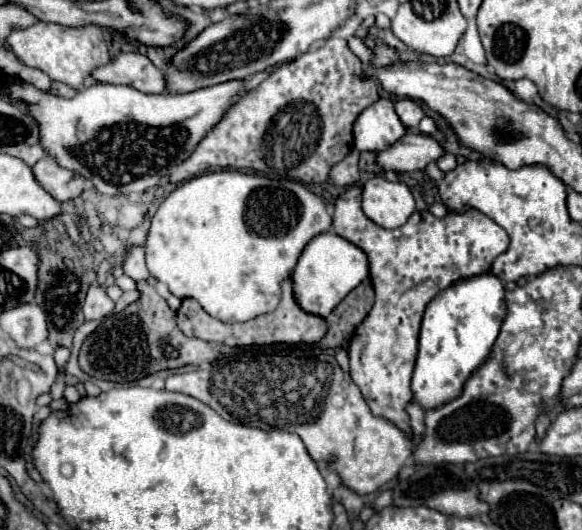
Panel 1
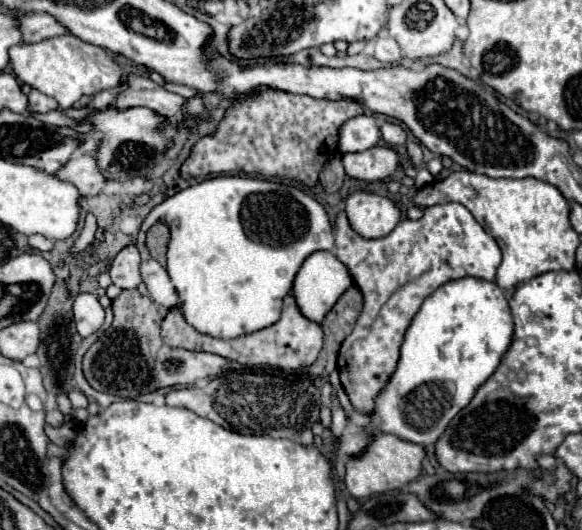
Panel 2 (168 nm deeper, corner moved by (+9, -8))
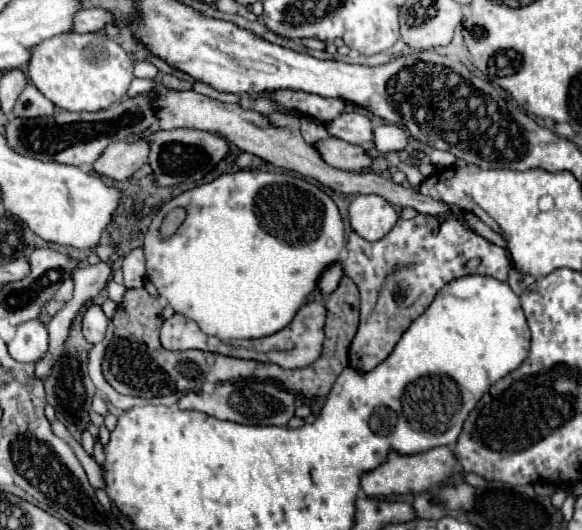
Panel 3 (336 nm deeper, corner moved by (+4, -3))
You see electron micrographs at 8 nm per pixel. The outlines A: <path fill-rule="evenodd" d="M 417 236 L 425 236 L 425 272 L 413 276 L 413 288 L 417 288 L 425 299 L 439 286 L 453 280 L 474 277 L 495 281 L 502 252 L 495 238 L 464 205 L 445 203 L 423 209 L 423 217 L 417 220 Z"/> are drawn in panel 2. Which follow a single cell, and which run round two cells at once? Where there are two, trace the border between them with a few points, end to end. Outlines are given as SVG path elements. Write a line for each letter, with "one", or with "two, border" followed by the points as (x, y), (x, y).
A: one

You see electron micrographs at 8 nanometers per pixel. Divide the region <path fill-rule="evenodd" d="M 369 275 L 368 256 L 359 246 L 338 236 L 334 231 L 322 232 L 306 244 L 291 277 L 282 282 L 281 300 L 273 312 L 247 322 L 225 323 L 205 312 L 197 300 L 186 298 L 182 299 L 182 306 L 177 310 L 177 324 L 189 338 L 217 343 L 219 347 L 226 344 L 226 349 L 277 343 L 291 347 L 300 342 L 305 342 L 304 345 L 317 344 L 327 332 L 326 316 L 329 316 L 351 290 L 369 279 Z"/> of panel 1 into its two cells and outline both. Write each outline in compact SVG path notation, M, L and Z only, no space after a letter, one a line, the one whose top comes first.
M334 231L322 232L306 244L291 274L293 294L302 310L326 319L330 312L361 282L369 279L365 252Z
M291 277L282 282L281 300L273 312L262 314L257 318L253 318L253 320L247 320L247 322L225 323L205 312L197 300L186 298L182 299L182 306L177 310L177 324L180 330L189 338L217 343L219 347L226 344L228 346L225 347L226 349L233 347L252 348L253 345L276 345L277 343L283 343L291 347L295 347L294 344L300 344L300 342L305 342L304 345L317 344L327 332L327 322L324 318L305 312L297 304L293 294Z

